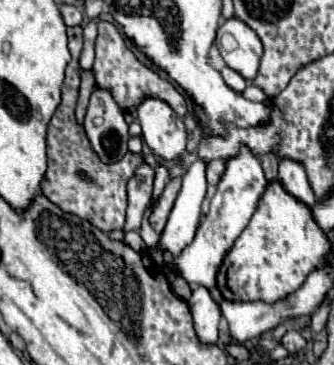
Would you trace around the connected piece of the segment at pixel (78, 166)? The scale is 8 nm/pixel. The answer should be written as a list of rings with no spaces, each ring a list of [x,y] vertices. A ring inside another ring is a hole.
[[[82,27],[68,29],[68,45],[72,53],[72,61],[66,69],[66,79],[62,85],[62,103],[56,109],[50,125],[48,125],[48,171],[42,181],[42,193],[56,203],[62,211],[72,215],[80,215],[88,219],[94,227],[104,233],[124,227],[126,219],[126,183],[132,177],[134,169],[140,165],[140,157],[134,153],[126,153],[126,157],[114,165],[104,165],[90,147],[90,141],[84,129],[76,123],[74,107],[78,99],[78,85],[80,85],[80,65],[78,57],[82,51]]]

